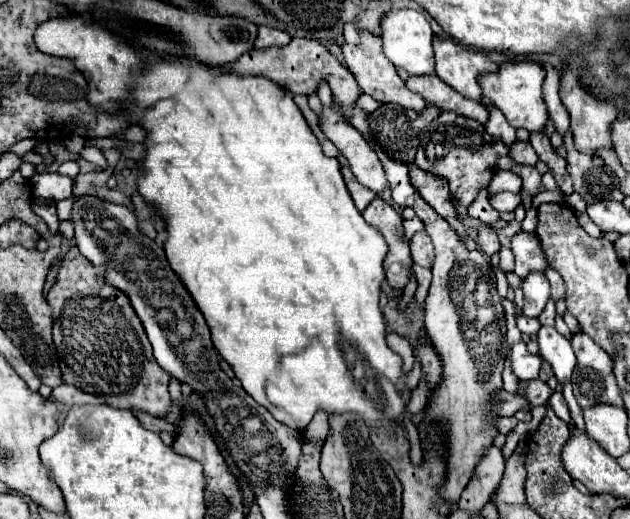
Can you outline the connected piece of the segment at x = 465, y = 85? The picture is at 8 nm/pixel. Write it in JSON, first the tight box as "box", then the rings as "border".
{"box":[434,38,498,100],"border":[[[434,38],[434,54],[436,76],[470,100],[482,98],[478,76],[486,72],[498,72],[498,66],[488,60],[484,52],[476,52],[454,40]]]}

